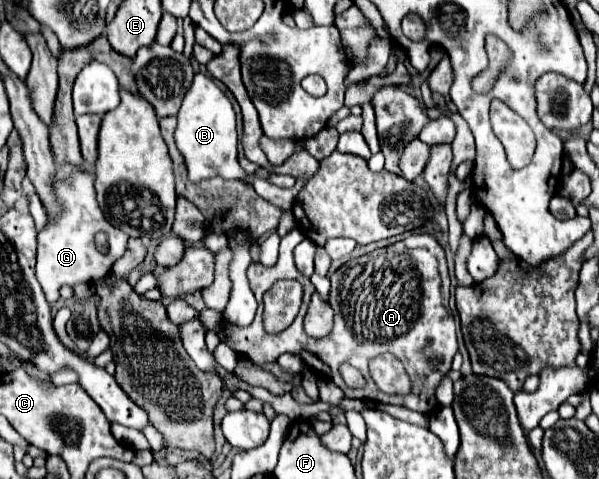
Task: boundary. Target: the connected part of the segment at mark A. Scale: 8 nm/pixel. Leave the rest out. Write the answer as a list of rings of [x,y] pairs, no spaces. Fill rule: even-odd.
[[[295,228],[287,236],[283,236],[279,248],[279,260],[275,266],[267,268],[259,262],[253,262],[249,266],[247,278],[259,302],[257,316],[246,328],[220,323],[213,329],[220,340],[237,354],[243,354],[249,360],[253,360],[255,364],[275,362],[281,354],[299,356],[303,362],[309,364],[309,354],[313,354],[327,366],[329,370],[327,376],[345,392],[347,398],[361,398],[361,400],[371,400],[369,382],[363,388],[349,388],[341,380],[339,364],[349,362],[365,376],[365,364],[369,362],[371,356],[377,356],[381,352],[391,352],[403,362],[413,382],[413,394],[405,398],[405,406],[421,414],[429,414],[431,410],[435,410],[433,404],[435,390],[451,370],[451,360],[457,352],[455,320],[447,306],[447,290],[445,290],[449,274],[447,274],[445,252],[439,246],[439,242],[429,234],[409,236],[387,248],[375,250],[373,254],[351,258],[347,264],[335,270],[331,274],[331,292],[329,292],[329,304],[335,310],[335,328],[327,338],[321,340],[313,340],[303,330],[303,318],[307,314],[307,306],[311,302],[315,288],[311,280],[303,276],[295,266],[293,250],[297,244],[299,244],[299,230]],[[281,278],[297,278],[303,284],[305,288],[303,306],[301,312],[297,314],[297,320],[291,324],[291,328],[279,334],[267,334],[263,328],[263,294]],[[433,356],[443,358],[439,370],[433,370],[427,364],[427,358]]]

